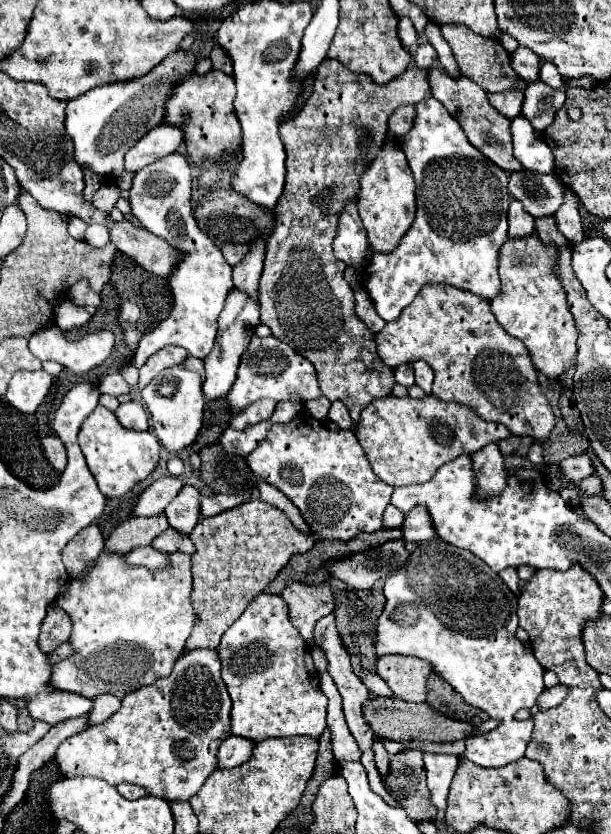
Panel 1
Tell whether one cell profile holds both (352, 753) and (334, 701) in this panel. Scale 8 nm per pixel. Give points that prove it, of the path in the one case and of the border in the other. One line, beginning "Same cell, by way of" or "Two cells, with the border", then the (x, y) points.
Same cell, by way of (339, 722)

